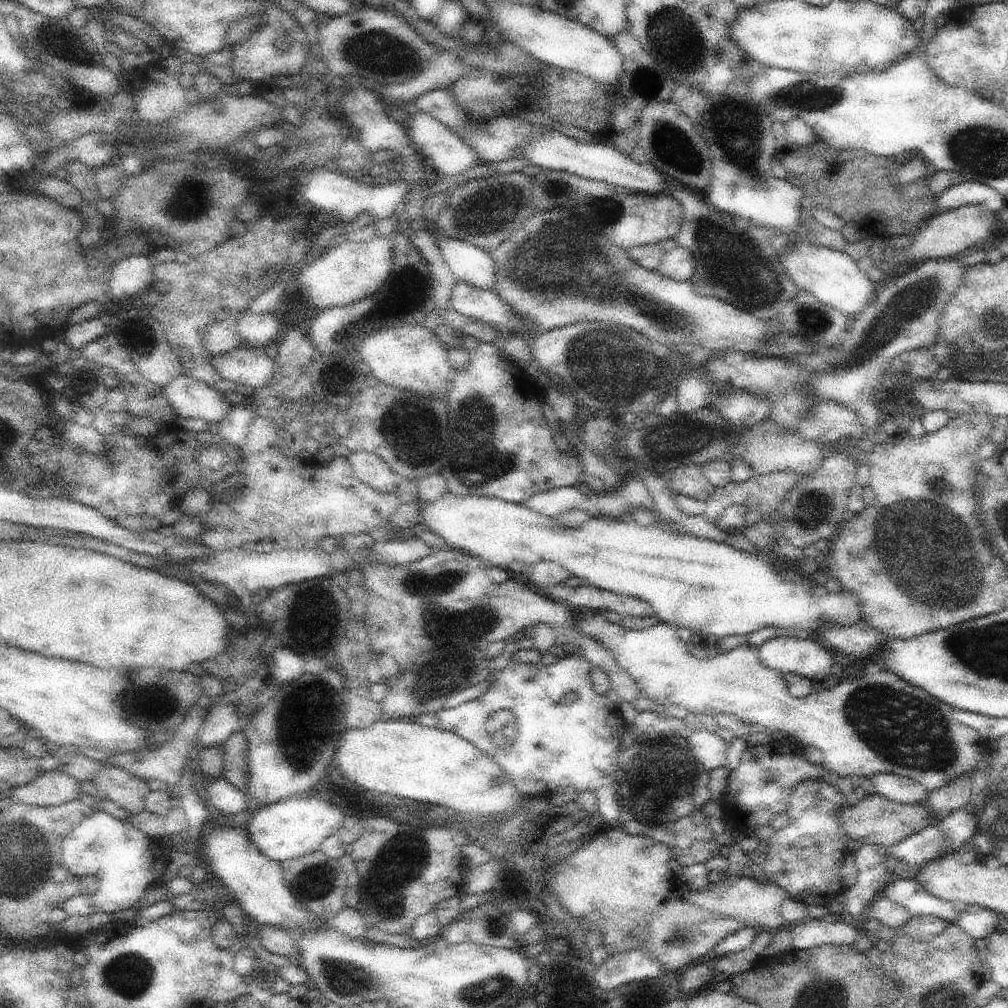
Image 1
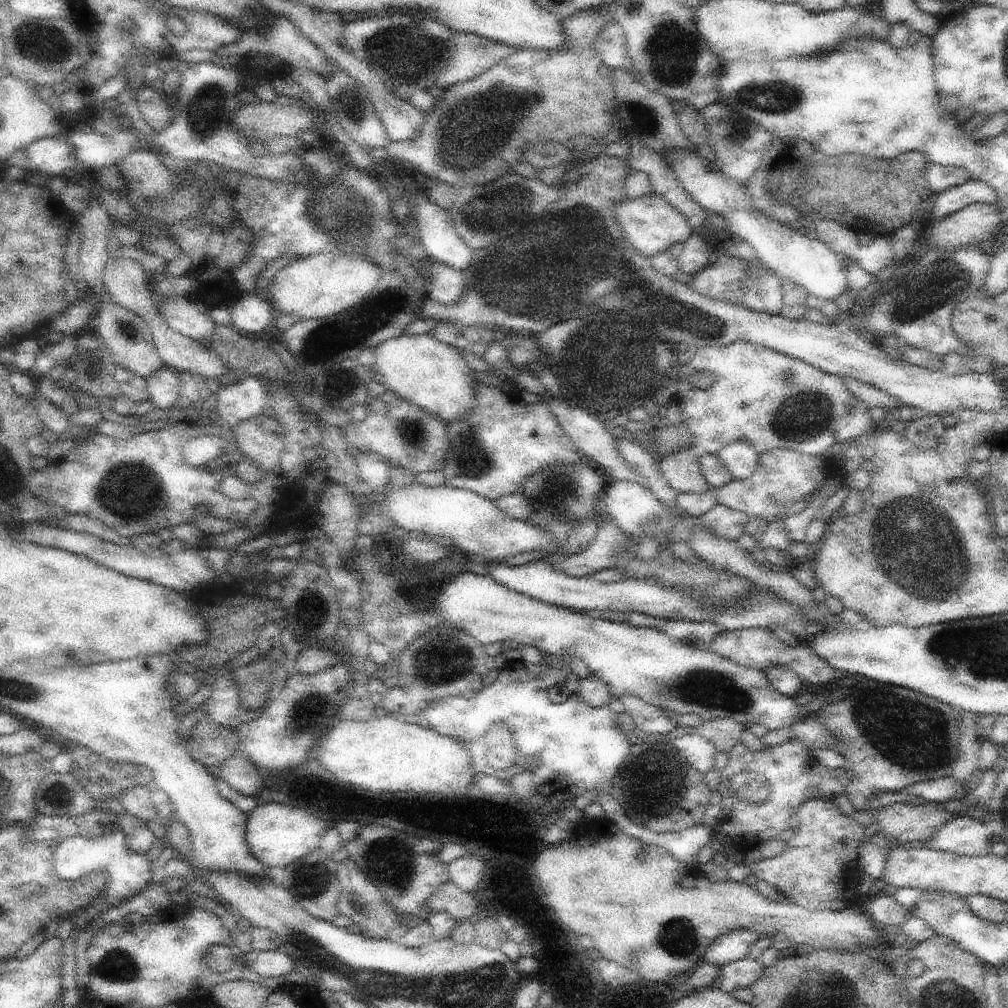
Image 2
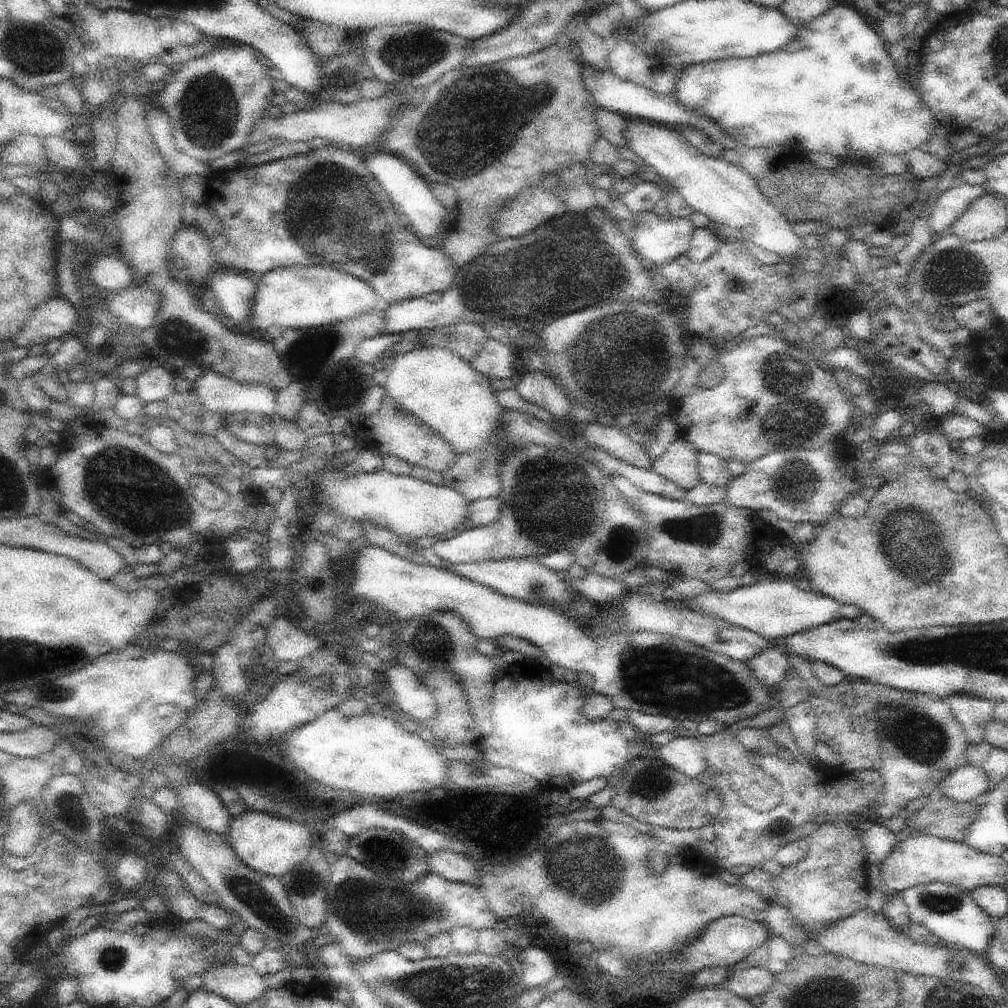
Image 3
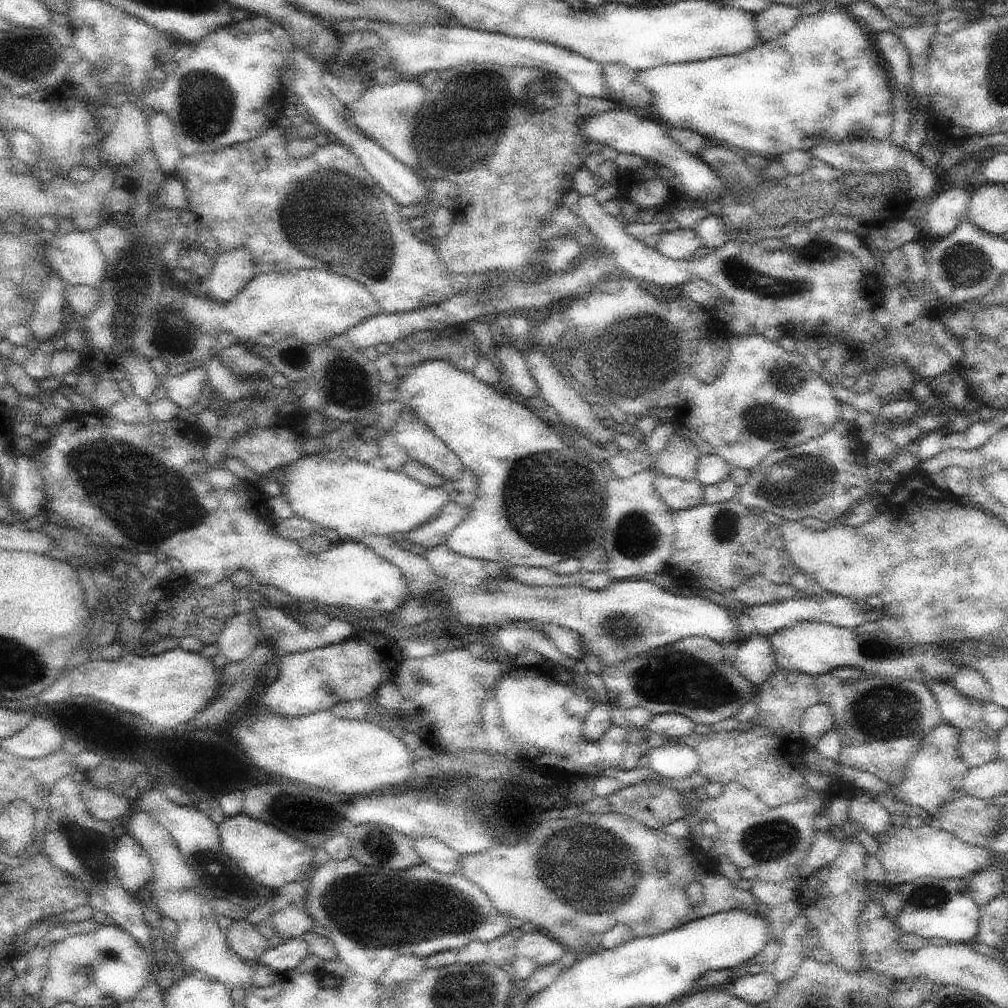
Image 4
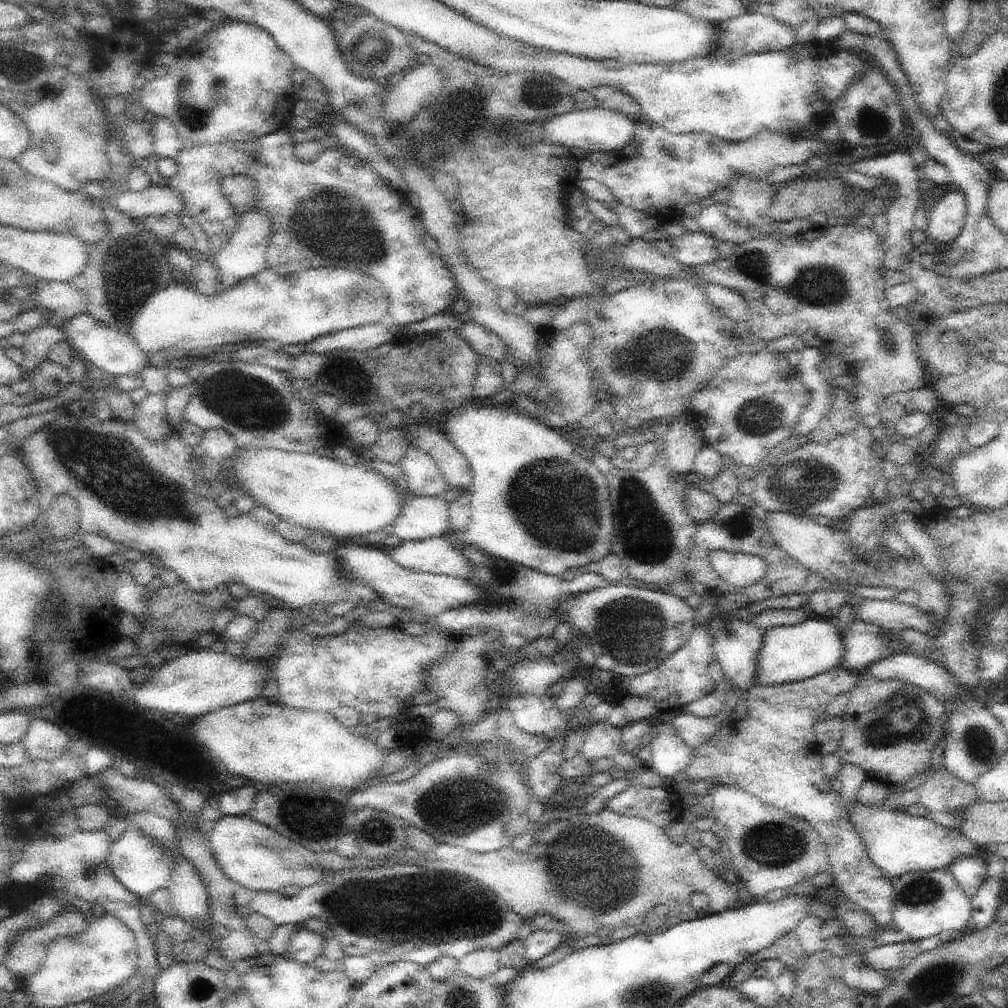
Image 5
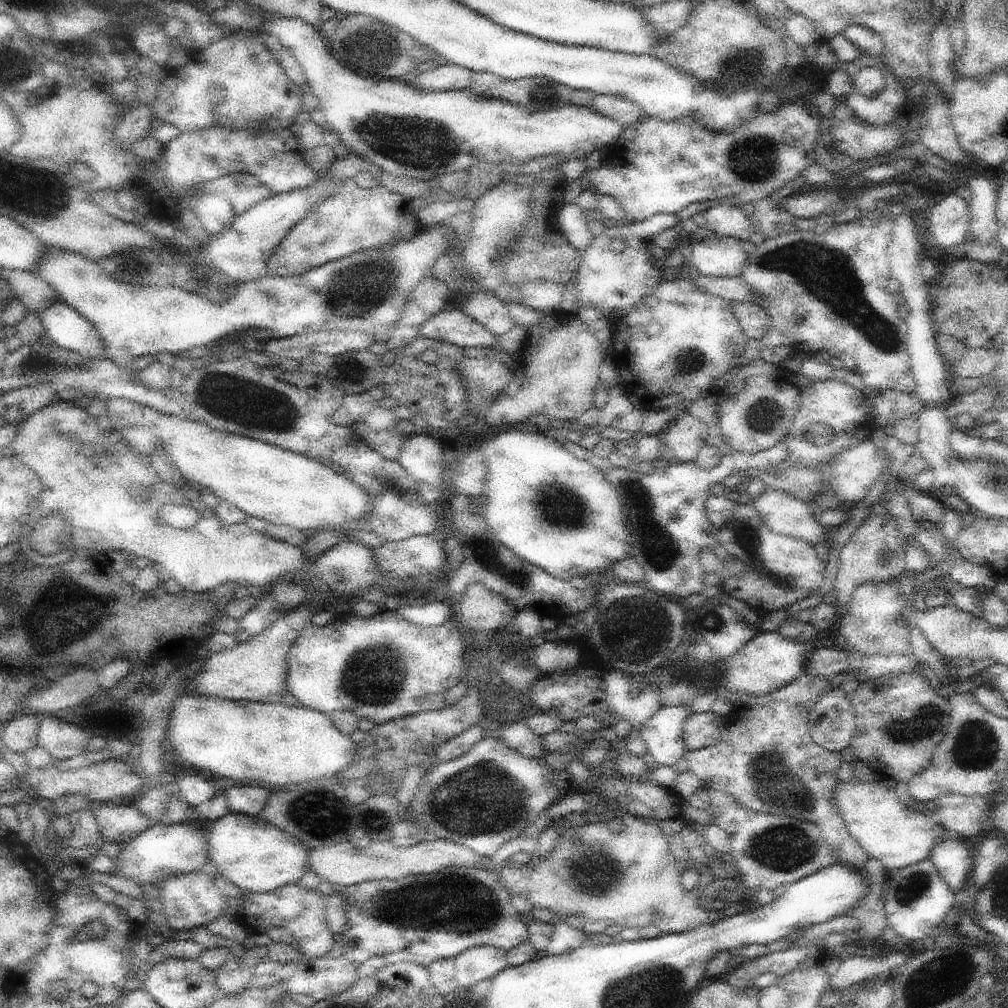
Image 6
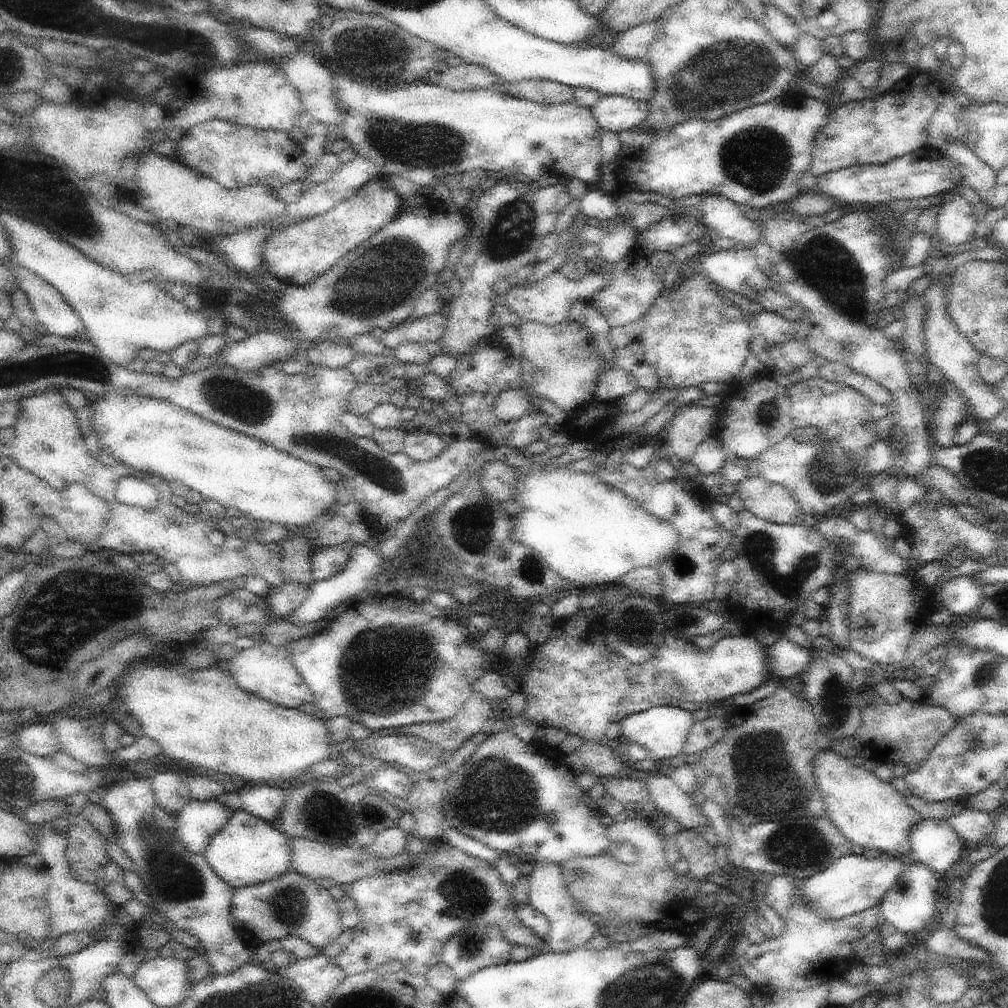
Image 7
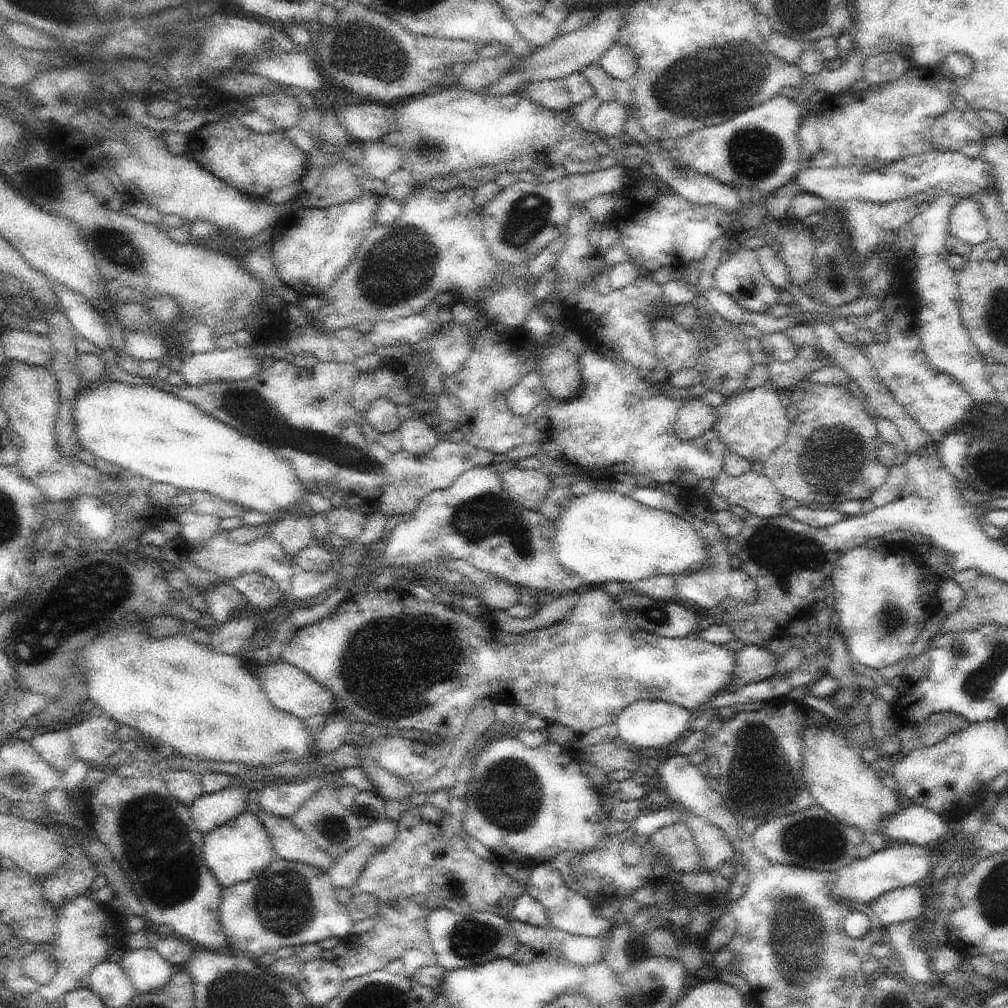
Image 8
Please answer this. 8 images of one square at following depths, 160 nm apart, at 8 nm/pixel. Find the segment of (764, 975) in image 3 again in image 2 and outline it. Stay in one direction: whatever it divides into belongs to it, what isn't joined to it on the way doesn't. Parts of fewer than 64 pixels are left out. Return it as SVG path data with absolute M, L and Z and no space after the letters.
M750 957L725 964L721 966L717 985L727 993L733 993L740 988L751 988L759 978L762 978L764 969L760 961Z

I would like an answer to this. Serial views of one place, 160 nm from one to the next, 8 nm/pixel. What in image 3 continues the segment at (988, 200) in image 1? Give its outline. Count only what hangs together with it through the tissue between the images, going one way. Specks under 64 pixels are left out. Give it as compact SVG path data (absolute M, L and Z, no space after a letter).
M960 182L943 192L933 204L929 223L934 233L941 235L968 210L971 202L980 198L988 190L980 185Z

